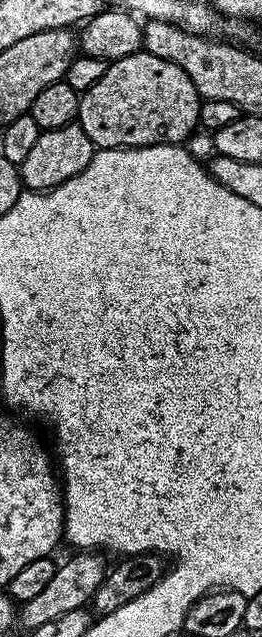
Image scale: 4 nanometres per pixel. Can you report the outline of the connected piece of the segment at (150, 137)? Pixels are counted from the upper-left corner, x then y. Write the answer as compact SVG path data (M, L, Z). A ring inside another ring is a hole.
M141 52L108 63L102 80L81 93L78 121L102 150L184 144L200 126L201 101L190 76L178 64Z

